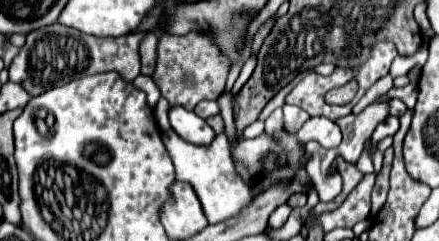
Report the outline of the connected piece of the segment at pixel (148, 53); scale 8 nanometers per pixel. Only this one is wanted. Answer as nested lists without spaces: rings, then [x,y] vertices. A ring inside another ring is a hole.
[[[149,32],[142,40],[139,48],[139,54],[141,58],[141,74],[152,75],[156,67],[156,48],[158,43],[158,37]]]

